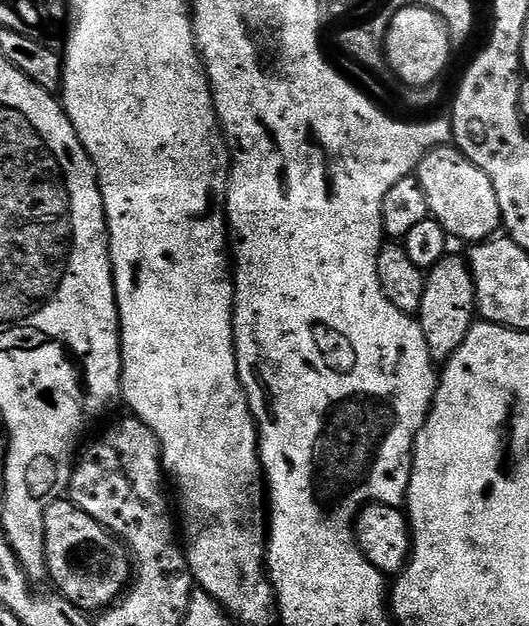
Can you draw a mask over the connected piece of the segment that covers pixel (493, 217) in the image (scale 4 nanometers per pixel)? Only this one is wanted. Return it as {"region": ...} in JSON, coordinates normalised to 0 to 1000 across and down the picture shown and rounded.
{"region":[[[858,232],[843,235],[819,235],[809,241],[807,249],[792,259],[788,275],[792,294],[803,302],[807,316],[807,335],[845,369],[854,383],[877,382],[883,391],[896,391],[915,387],[945,367],[951,348],[947,347],[947,327],[940,327],[940,307],[932,304],[932,289],[902,270]]]}

